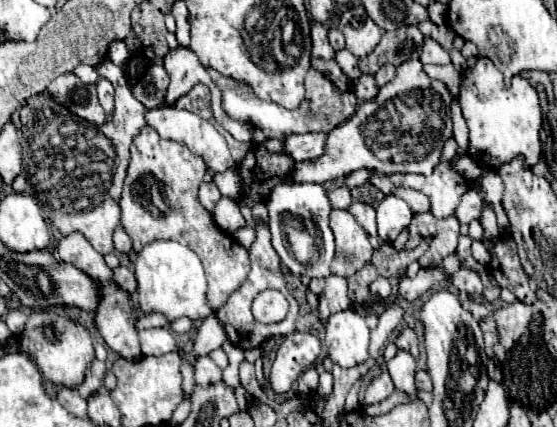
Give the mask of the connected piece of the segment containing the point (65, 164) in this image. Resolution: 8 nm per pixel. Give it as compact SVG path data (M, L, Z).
M103 60L103 64L97 66L99 76L115 86L115 110L102 126L81 120L45 94L29 98L19 112L23 134L23 176L33 188L45 216L63 236L83 232L87 242L103 256L115 250L113 232L119 226L119 200L129 166L129 146L133 136L145 124L145 106L135 100L121 67L111 60Z

